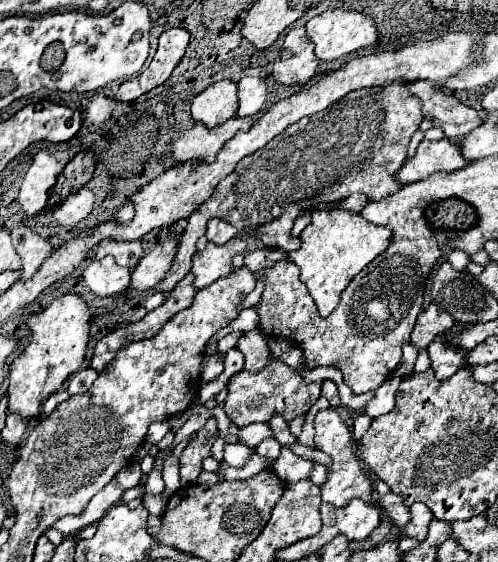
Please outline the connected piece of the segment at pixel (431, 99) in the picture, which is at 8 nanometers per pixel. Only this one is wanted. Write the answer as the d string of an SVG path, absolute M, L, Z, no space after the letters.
M415 81L410 92L422 100L422 114L430 118L450 142L460 142L462 136L482 124L482 116L474 108L462 104L454 94L436 90L428 81Z

